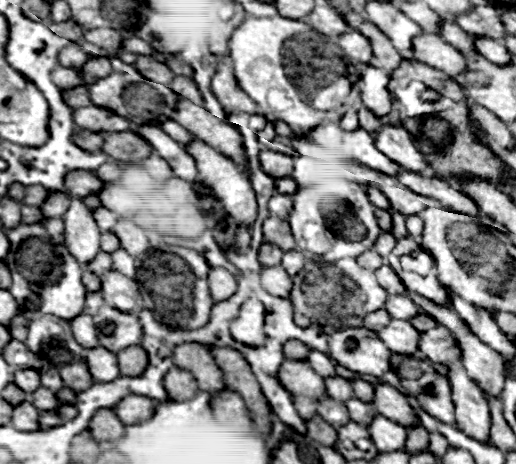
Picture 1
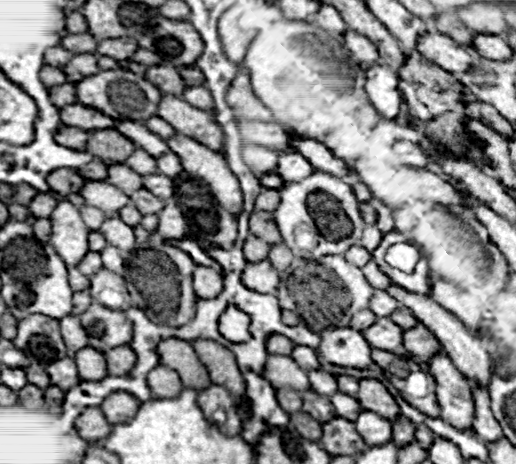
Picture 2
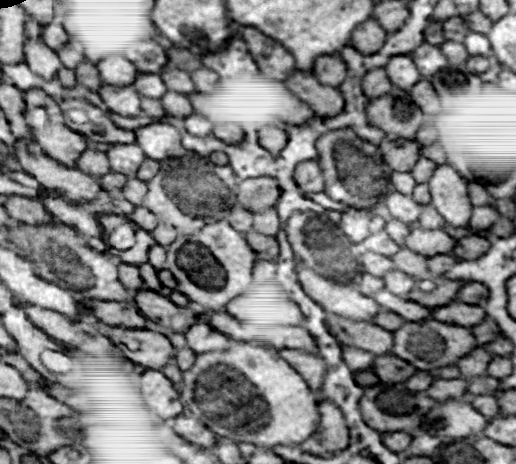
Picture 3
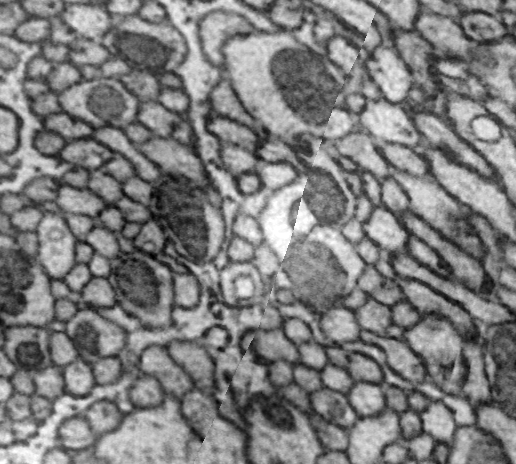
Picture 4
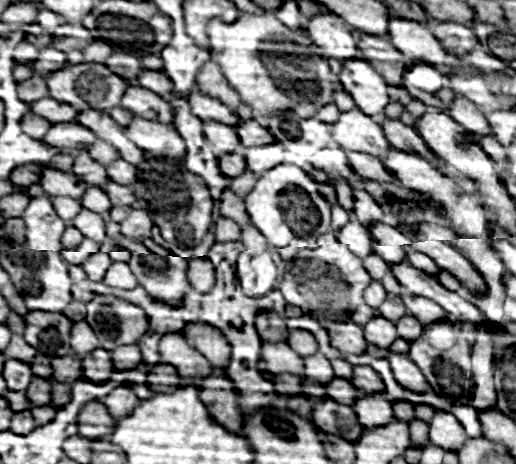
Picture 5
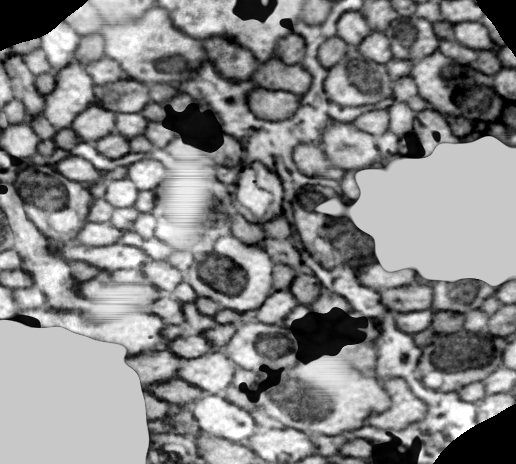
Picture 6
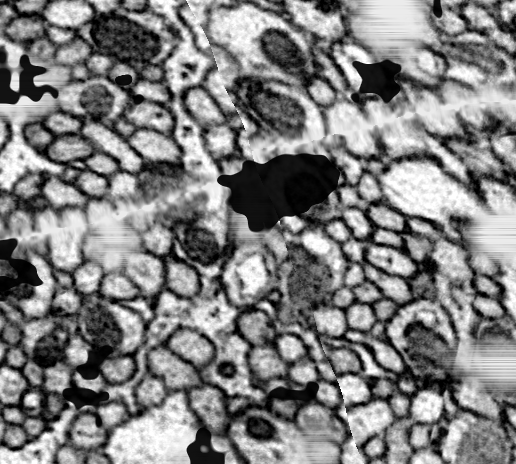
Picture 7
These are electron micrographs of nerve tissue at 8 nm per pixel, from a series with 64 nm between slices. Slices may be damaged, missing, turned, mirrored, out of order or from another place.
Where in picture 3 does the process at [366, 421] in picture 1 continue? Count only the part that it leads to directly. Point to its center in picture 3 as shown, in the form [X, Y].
[152, 86]

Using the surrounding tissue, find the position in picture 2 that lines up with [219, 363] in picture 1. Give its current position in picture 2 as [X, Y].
[209, 361]

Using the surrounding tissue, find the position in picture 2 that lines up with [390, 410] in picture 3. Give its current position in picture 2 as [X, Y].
[169, 36]

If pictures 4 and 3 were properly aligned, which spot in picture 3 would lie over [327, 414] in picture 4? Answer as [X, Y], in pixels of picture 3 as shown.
[156, 52]

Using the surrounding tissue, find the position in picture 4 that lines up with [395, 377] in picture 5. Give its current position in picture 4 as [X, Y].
[384, 361]

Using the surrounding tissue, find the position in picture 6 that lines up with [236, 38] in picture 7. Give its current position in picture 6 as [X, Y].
[354, 390]

